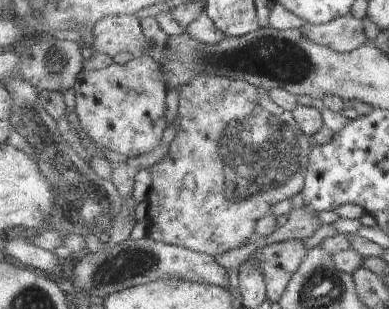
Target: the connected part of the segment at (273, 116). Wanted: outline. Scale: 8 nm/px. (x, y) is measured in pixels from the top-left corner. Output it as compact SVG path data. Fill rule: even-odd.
M197 76L191 83L185 84L179 88L178 94L178 113L176 117L176 126L178 132L170 142L170 150L164 155L164 158L158 163L149 166L152 184L147 193L147 220L146 220L146 236L156 242L179 246L194 252L209 254L210 256L221 255L227 253L231 249L241 247L247 239L256 237L256 225L260 219L263 219L271 209L285 199L292 200L294 195L299 195L304 190L306 176L311 165L311 149L313 145L310 143L309 135L307 135L297 121L293 112L282 108L270 98L265 88L260 88L246 81L237 81L234 79L222 78L219 76L205 77Z

